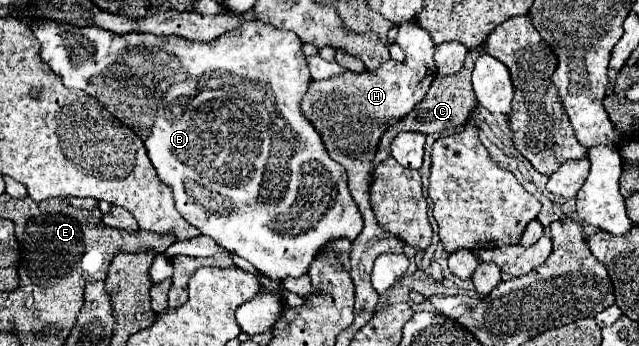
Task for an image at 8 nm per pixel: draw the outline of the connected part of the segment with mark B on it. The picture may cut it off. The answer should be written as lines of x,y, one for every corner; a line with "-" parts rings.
31,19
29,27
41,45
41,51
39,51
41,59
61,77
65,87
81,89
87,95
95,97
109,113
113,113
121,123
125,123
131,131
135,131
141,137
141,141
145,143
149,161
153,163
161,183
165,183
171,189
171,193
175,197
175,209
181,213
181,217
187,223
191,223
193,227
197,227
203,235
215,239
215,243
225,247
229,253
253,263
253,267
267,279
281,285
287,277
301,277
303,273
307,273
313,257
317,255
317,251
323,245
327,245
333,239
341,239
341,237
355,239
361,233
363,219
361,219
361,213
347,189
347,173
339,163
335,163
329,157
329,153
325,151
325,147
321,143
319,133
303,117
301,107
299,107
301,97
305,95
305,91
309,87
311,75
309,75
309,69
305,63
305,55
301,51
301,41
295,33
277,31
275,27
265,25
265,23
243,23
239,29
225,33
211,43
199,43
199,41
181,39
177,35
169,35
169,37
157,37
151,33
117,35
117,33
105,31
101,27
73,27
73,25
65,25
65,23
53,23
47,19
45,21

